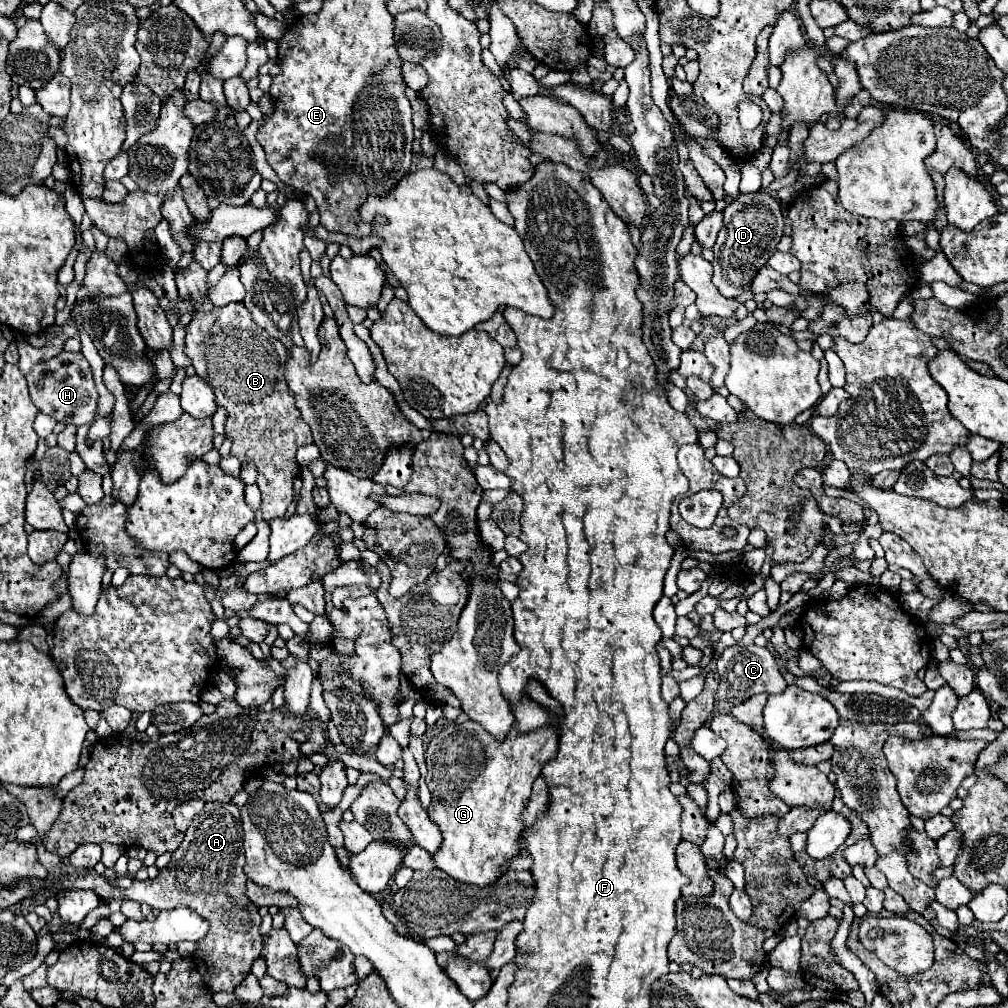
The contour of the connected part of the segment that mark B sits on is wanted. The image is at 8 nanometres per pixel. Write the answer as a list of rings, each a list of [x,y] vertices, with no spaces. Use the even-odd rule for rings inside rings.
[[[242,302],[215,307],[211,315],[197,315],[185,329],[185,355],[191,359],[195,373],[213,387],[217,405],[227,409],[225,435],[233,441],[231,455],[237,457],[241,465],[249,459],[257,467],[263,519],[283,517],[293,501],[293,481],[300,473],[295,453],[301,445],[313,443],[311,429],[301,421],[295,395],[287,387],[287,349],[281,341],[255,325]]]

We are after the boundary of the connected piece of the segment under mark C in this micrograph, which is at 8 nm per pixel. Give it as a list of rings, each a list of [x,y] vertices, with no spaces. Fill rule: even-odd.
[[[757,645],[727,647],[717,659],[717,673],[721,675],[721,683],[719,683],[719,689],[715,695],[715,705],[723,713],[729,713],[735,705],[747,701],[753,695],[759,695],[759,693],[779,695],[787,687],[781,671],[777,667],[777,659],[771,655],[769,649],[757,647]]]

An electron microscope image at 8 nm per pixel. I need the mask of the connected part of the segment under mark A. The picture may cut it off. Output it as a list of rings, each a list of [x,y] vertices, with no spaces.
[[[205,803],[203,811],[195,815],[187,827],[185,839],[173,853],[169,867],[161,869],[155,879],[134,879],[132,888],[111,889],[105,877],[97,875],[95,871],[87,871],[85,875],[73,875],[65,879],[63,887],[91,889],[103,899],[129,897],[153,909],[175,909],[183,905],[197,911],[201,917],[209,919],[211,929],[209,935],[199,941],[193,963],[213,993],[235,991],[235,987],[251,971],[251,963],[261,955],[263,945],[263,937],[259,935],[259,909],[245,899],[247,875],[243,873],[245,855],[241,851],[241,839],[239,809],[233,803]]]

